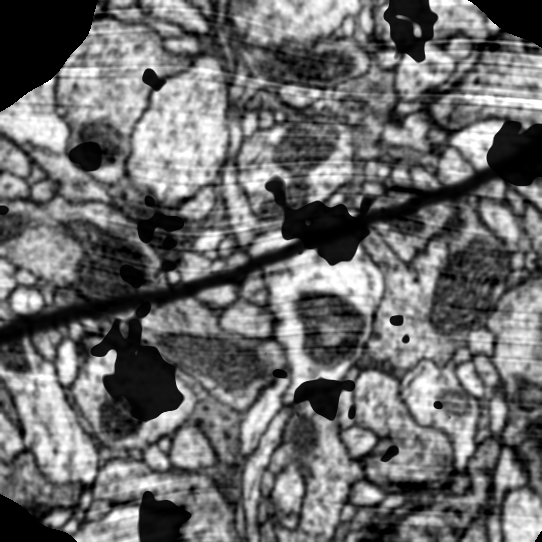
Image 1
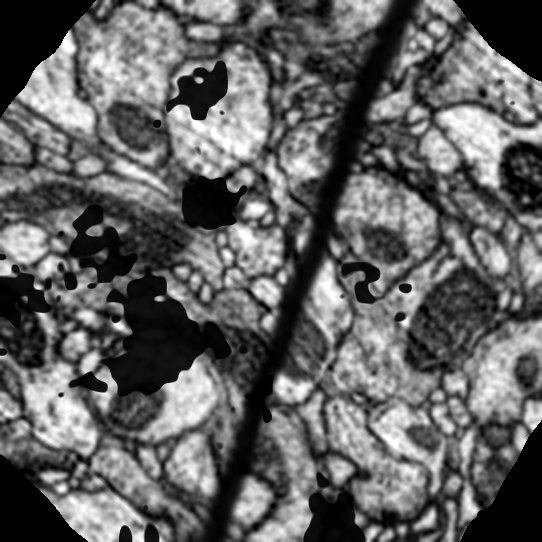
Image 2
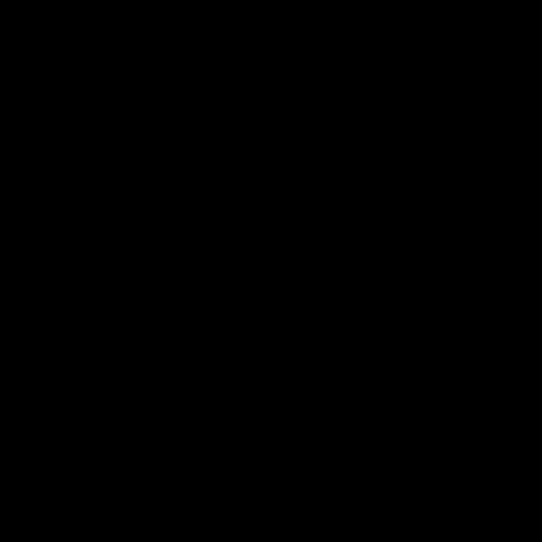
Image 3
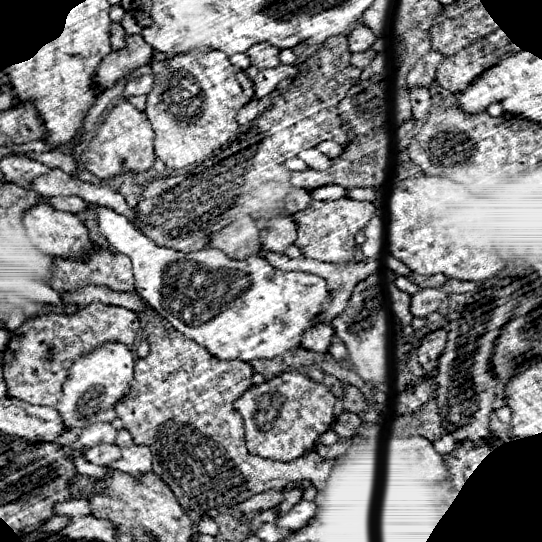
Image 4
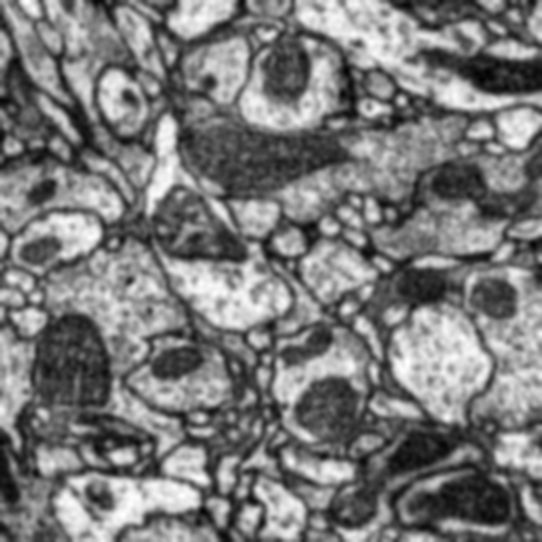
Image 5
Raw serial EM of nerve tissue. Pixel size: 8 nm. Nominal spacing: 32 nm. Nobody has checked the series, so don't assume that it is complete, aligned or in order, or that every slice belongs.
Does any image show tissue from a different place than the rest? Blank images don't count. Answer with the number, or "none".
none

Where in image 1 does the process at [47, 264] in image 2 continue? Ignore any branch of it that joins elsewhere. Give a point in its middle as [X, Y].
[24, 300]

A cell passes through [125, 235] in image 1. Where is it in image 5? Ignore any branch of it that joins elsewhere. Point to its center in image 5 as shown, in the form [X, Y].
[463, 210]

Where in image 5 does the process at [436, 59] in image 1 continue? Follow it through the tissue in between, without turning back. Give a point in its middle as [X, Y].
[286, 517]

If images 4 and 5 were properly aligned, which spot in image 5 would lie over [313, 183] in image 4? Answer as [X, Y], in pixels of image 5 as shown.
[353, 225]

